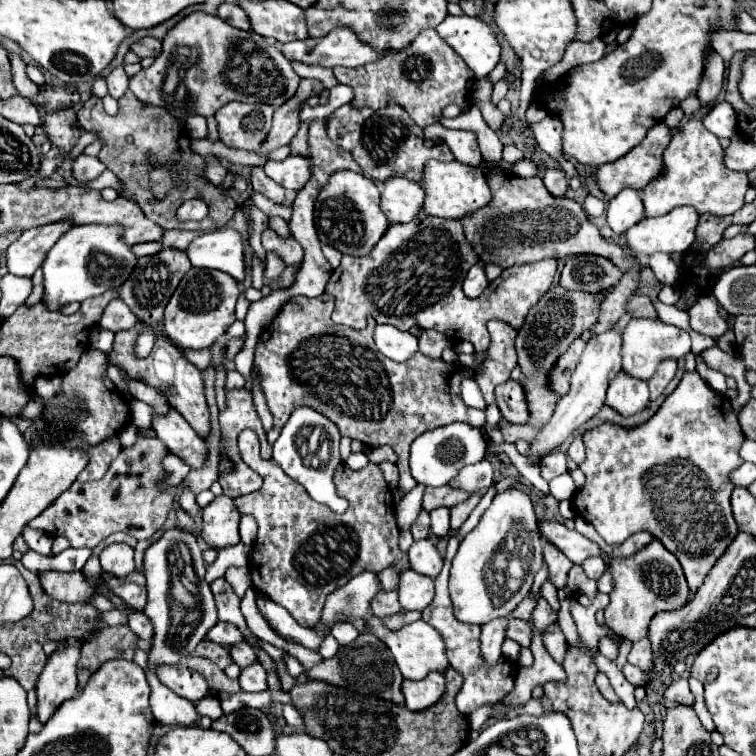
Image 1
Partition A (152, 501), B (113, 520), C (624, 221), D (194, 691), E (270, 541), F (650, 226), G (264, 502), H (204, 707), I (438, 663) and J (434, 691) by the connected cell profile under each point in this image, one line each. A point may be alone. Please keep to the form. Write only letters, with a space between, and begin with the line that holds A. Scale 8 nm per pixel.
A B
C
D
E G
F
H
I
J

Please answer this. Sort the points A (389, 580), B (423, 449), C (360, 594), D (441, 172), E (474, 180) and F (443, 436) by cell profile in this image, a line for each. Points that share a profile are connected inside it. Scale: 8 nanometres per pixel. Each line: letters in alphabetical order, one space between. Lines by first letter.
A
B F
C
D E

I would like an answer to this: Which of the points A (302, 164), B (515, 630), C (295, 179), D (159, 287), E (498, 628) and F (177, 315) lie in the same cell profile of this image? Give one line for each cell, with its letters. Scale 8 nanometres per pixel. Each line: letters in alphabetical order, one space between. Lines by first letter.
A C
B
D
E
F

